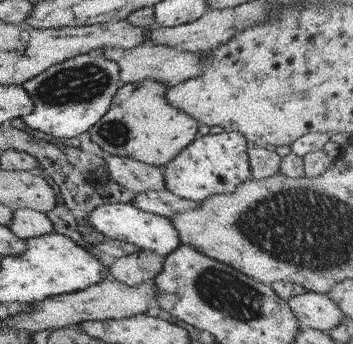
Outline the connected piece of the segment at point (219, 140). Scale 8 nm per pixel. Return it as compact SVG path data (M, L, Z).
M224 131L216 135L208 133L200 138L195 138L189 146L173 157L173 160L170 160L162 169L165 190L171 191L175 196L191 199L201 204L210 196L232 193L238 184L251 178L247 140L243 134L237 131Z

